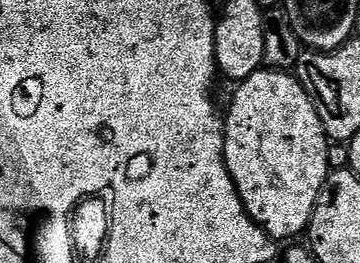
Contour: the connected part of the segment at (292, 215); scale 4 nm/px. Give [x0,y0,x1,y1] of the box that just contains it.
[223,68,329,240]

